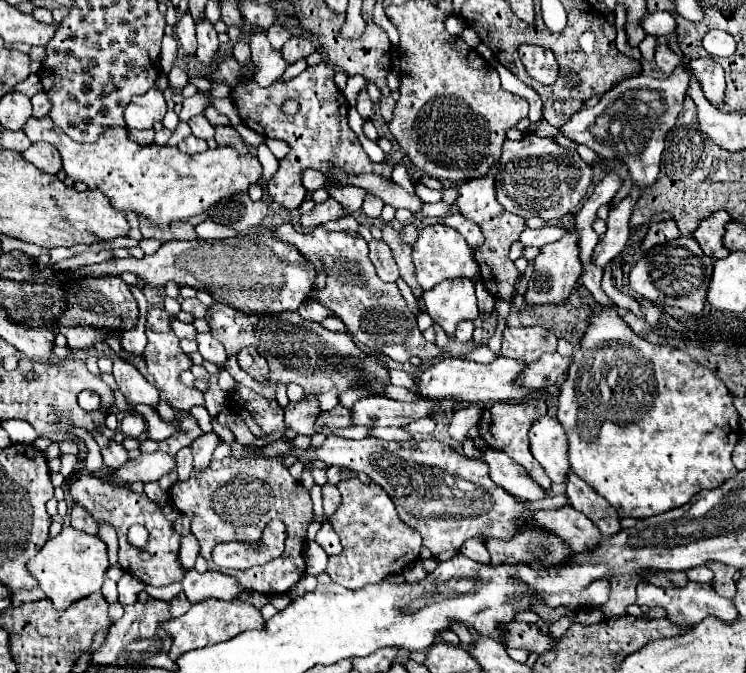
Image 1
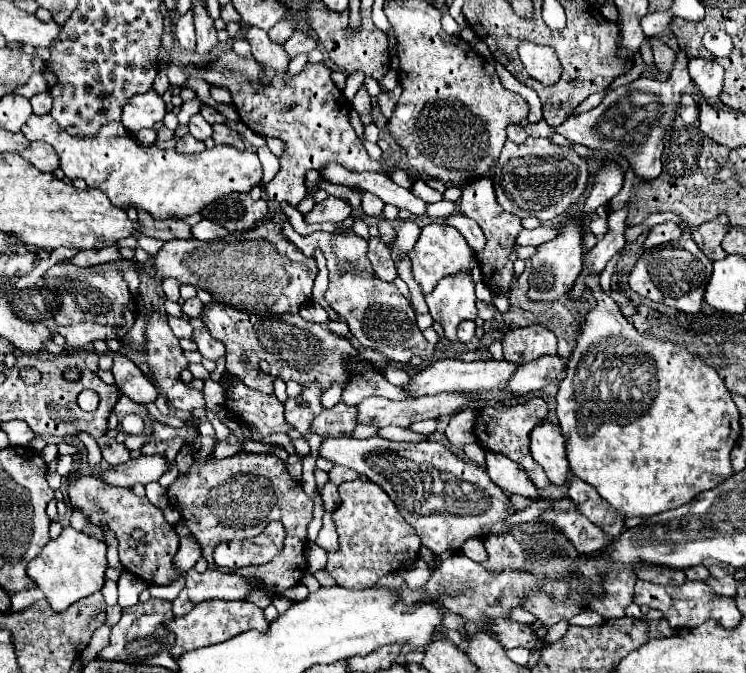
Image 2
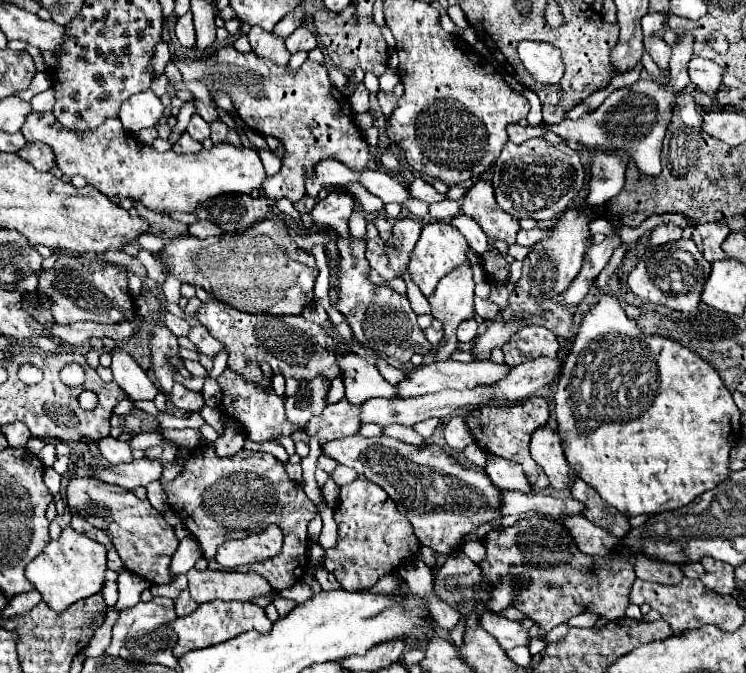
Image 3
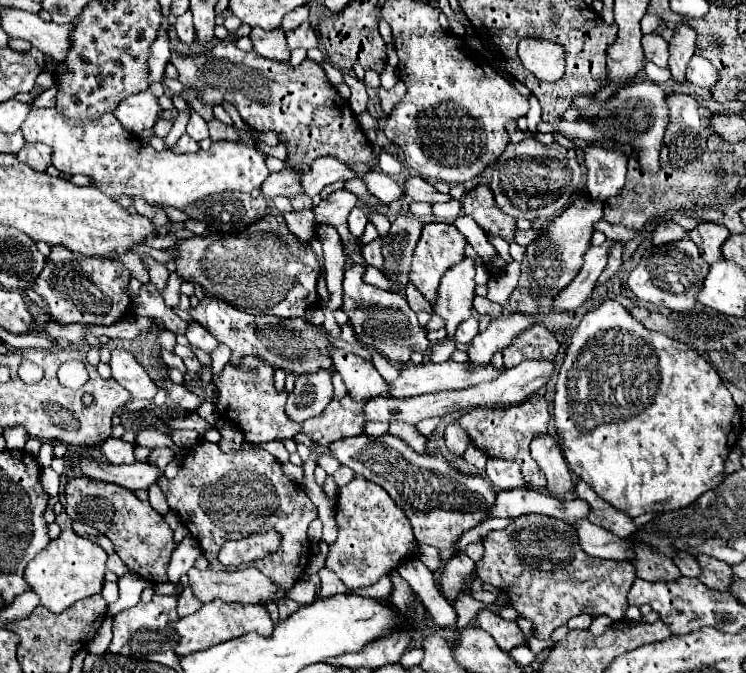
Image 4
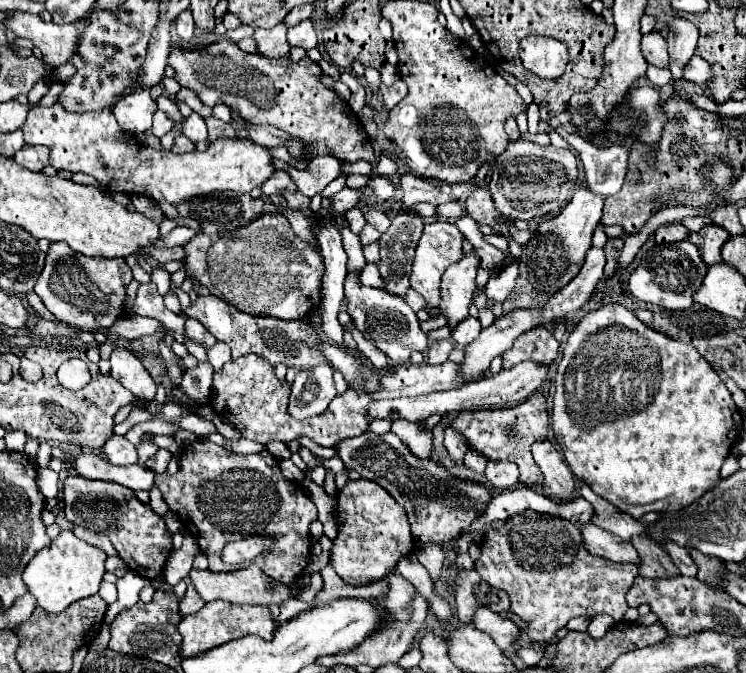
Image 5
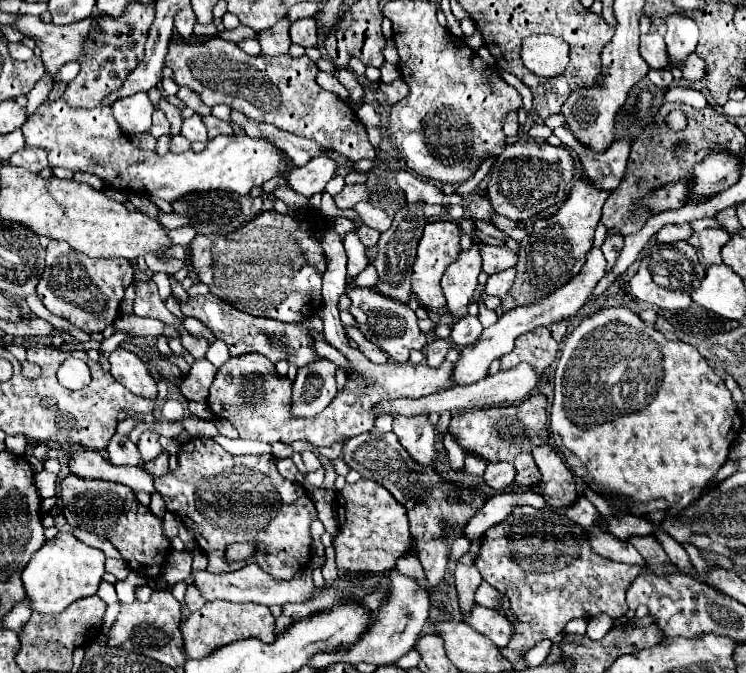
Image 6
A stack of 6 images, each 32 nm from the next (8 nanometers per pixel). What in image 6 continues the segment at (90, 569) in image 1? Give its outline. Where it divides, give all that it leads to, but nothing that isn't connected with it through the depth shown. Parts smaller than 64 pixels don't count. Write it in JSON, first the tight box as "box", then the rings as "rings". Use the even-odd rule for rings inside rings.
{"box":[22,530,104,614],"rings":[[[62,530],[54,540],[40,548],[22,572],[26,594],[32,598],[32,608],[44,614],[60,614],[72,602],[98,592],[98,584],[104,576],[104,552],[86,546],[72,532]]]}

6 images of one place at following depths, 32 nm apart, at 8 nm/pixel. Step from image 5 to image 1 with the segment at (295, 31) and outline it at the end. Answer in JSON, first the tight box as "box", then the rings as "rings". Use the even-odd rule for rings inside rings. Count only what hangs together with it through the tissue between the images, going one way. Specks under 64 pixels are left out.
{"box":[282,38,314,64],"rings":[[[290,38],[284,48],[282,48],[282,58],[288,62],[288,64],[294,64],[302,58],[308,58],[312,52],[314,52],[314,44],[306,38]]]}

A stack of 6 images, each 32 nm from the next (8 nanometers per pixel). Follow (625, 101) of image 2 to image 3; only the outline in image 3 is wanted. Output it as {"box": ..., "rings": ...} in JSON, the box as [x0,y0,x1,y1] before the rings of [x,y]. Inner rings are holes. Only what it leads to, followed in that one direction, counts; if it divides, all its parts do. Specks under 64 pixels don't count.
{"box":[548,34,692,176],"rings":[[[686,34],[678,40],[672,48],[672,66],[670,66],[670,80],[666,84],[656,80],[638,80],[632,86],[614,90],[596,110],[582,114],[576,120],[566,118],[556,126],[548,126],[548,130],[560,134],[570,142],[578,142],[588,150],[602,150],[602,152],[624,152],[644,176],[658,176],[660,166],[660,152],[666,128],[672,120],[672,106],[674,100],[684,88],[690,84],[688,78],[688,62],[692,58],[692,36]]]}

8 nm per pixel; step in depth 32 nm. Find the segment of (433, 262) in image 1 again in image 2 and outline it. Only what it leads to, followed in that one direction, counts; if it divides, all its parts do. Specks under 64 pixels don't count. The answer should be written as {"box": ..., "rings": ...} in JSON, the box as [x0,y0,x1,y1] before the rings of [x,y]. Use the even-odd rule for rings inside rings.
{"box":[410,224,476,292],"rings":[[[448,224],[424,226],[418,242],[414,244],[414,248],[410,252],[410,260],[412,260],[414,280],[420,284],[422,292],[432,292],[432,288],[446,276],[456,276],[460,272],[470,272],[472,274],[472,270],[476,268],[472,248],[466,244],[464,236]]]}

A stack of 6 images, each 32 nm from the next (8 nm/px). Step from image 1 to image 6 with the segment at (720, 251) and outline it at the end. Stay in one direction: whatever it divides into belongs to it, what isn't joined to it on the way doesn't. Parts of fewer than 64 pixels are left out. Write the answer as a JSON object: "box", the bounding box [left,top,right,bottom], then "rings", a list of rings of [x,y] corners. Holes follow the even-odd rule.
{"box":[688,228,730,268],"rings":[[[706,228],[702,232],[694,232],[688,242],[698,248],[700,262],[708,268],[712,264],[722,262],[720,250],[728,240],[730,240],[730,234],[726,230],[722,230],[722,228]]]}

